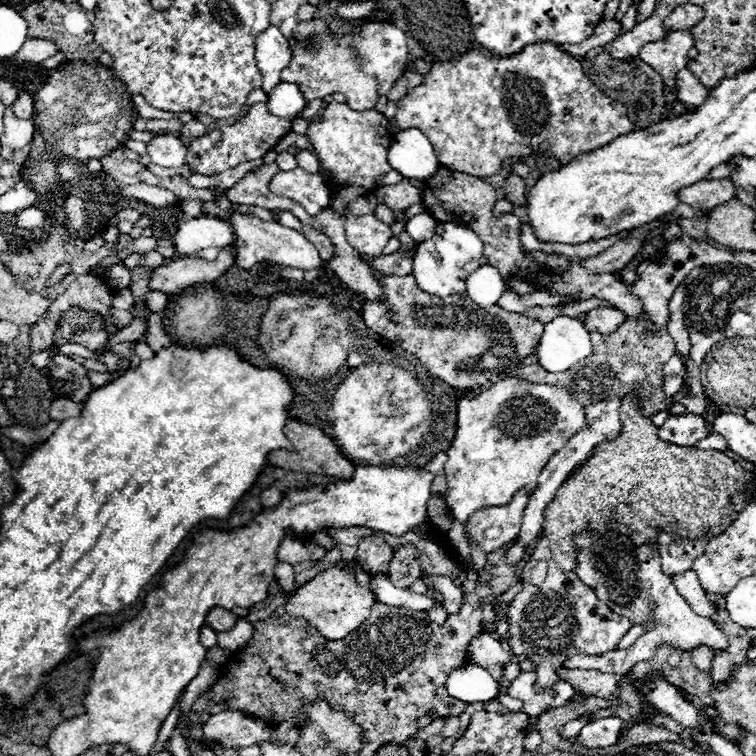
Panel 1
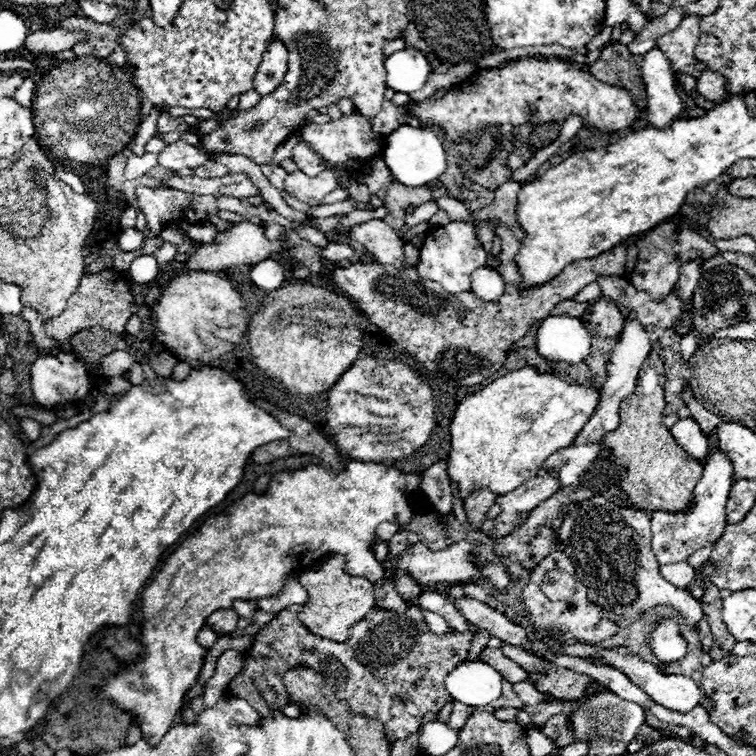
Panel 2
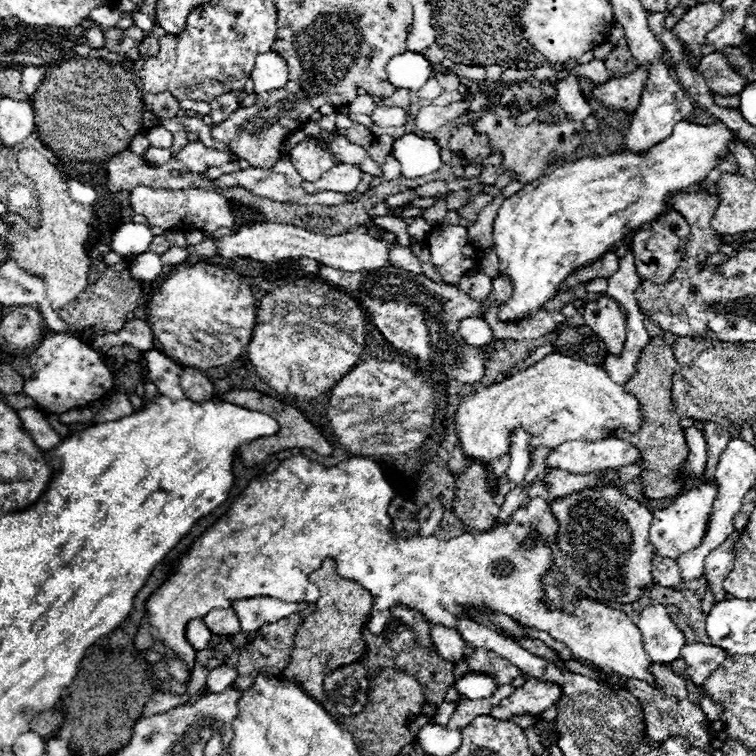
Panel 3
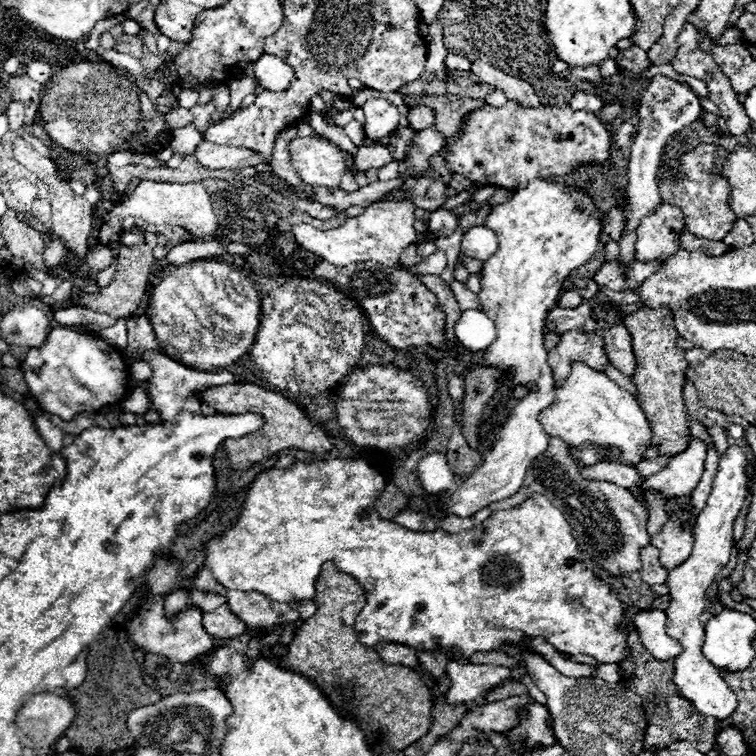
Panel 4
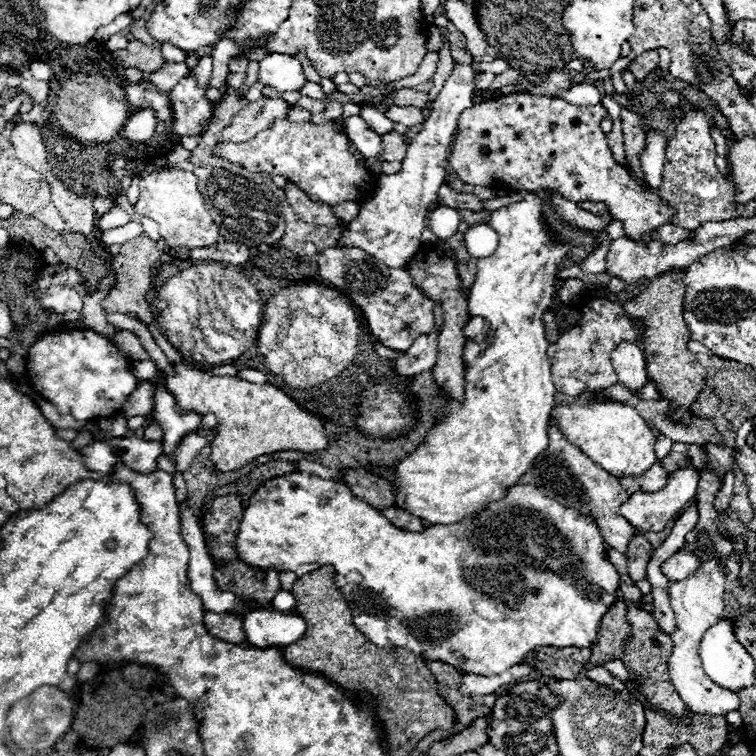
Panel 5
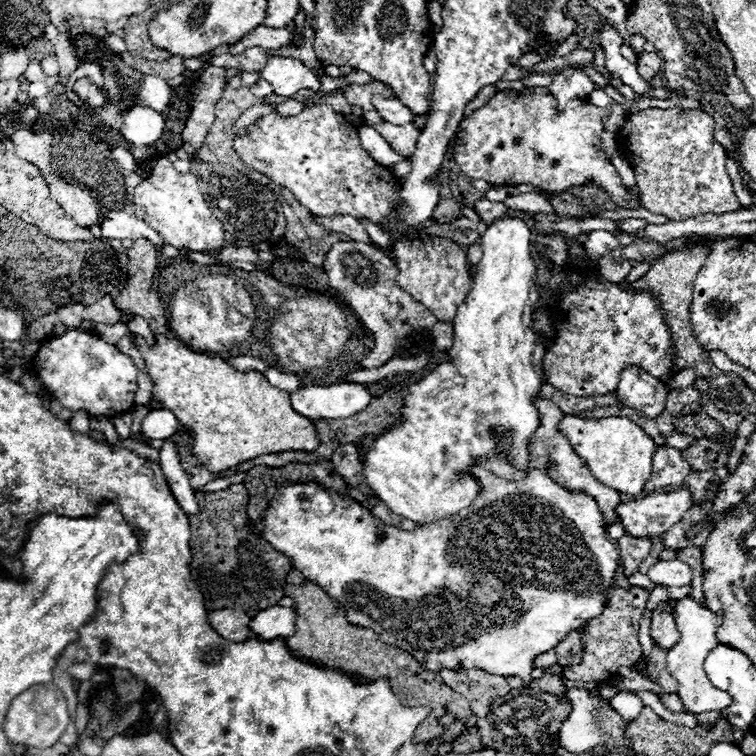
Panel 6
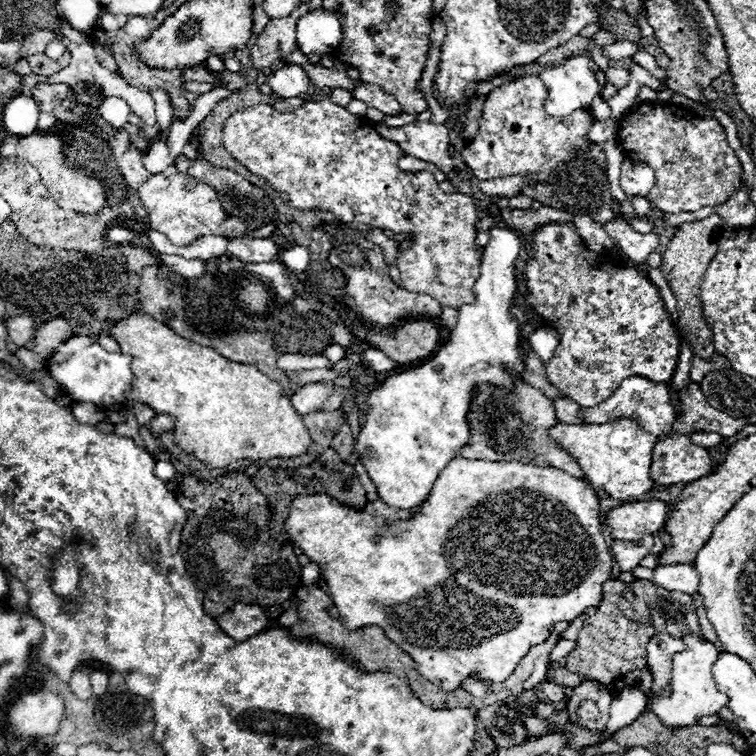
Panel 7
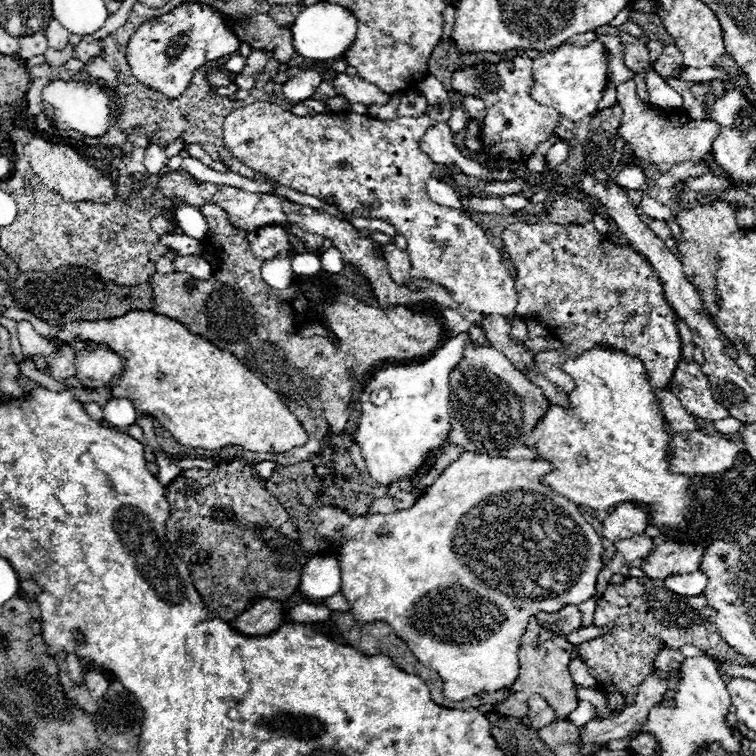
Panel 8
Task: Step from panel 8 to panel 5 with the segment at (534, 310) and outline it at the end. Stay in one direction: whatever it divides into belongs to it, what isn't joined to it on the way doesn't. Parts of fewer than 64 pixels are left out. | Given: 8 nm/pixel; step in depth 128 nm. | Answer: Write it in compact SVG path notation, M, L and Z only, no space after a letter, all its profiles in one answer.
M594 298L588 304L576 306L576 310L582 314L582 322L574 326L572 330L562 332L558 342L548 346L552 382L558 392L568 394L568 396L578 396L584 388L600 390L600 388L614 386L618 378L610 362L612 348L616 348L620 340L636 342L640 336L638 326L626 316L624 308L618 302Z

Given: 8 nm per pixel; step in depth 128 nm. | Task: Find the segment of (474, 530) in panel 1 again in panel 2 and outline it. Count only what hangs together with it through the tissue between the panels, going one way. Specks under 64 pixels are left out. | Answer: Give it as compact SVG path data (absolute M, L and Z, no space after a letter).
M538 474L532 480L520 484L512 492L496 498L496 504L502 508L502 512L494 520L486 520L478 530L488 534L490 538L504 538L514 528L526 522L528 514L546 498L550 498L554 492L560 490L560 482L552 480L550 476Z

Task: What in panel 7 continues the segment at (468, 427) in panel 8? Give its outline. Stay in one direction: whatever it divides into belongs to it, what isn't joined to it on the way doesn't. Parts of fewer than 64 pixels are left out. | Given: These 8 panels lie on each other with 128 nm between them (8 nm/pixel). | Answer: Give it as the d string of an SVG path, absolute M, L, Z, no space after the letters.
M516 382L516 390L512 394L506 394L504 390L490 390L486 386L478 388L480 394L474 400L470 408L470 436L472 442L460 450L462 458L472 458L472 460L486 460L486 462L528 462L536 466L552 466L560 468L566 474L586 482L582 468L578 462L558 446L548 434L552 426L558 424L556 418L556 408L554 402L548 400L540 390Z

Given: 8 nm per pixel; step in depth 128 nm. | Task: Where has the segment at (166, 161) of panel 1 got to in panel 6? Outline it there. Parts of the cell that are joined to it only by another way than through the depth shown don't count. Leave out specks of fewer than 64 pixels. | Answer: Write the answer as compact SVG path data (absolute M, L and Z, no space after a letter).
M324 104L310 106L292 118L284 118L278 112L264 116L260 120L260 124L256 124L248 130L246 138L234 138L234 150L248 168L272 178L276 184L280 184L284 188L288 188L294 194L294 198L316 216L348 214L348 216L356 216L356 218L358 216L368 218L376 224L390 210L390 202L396 198L396 192L398 192L392 172L386 166L378 164L362 148L356 126L346 122L342 114L336 114L330 106L324 106Z

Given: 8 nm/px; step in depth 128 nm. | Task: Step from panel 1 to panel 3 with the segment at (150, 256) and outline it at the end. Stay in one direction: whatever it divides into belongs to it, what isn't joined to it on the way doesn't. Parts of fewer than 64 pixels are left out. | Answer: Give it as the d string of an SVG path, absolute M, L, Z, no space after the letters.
M172 246L172 248L170 248L170 250L166 250L160 258L162 258L162 262L164 262L164 264L180 264L180 262L184 262L184 260L188 258L188 252L186 252L186 248Z

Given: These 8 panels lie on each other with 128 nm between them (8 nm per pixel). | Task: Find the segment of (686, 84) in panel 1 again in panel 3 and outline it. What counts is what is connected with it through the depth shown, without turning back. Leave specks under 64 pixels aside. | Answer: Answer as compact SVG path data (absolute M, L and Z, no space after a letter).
M708 54L700 58L698 72L704 76L708 88L720 96L734 96L740 94L746 82L728 66L728 60L720 54Z

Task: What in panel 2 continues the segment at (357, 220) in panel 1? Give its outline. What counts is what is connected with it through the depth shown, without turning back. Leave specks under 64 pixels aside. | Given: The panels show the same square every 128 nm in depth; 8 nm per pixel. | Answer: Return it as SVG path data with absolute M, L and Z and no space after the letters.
M374 218L374 220L362 222L350 228L348 236L356 240L356 244L360 244L362 248L368 248L368 252L378 264L392 264L396 268L406 266L402 256L404 242L400 240L400 234L384 220Z

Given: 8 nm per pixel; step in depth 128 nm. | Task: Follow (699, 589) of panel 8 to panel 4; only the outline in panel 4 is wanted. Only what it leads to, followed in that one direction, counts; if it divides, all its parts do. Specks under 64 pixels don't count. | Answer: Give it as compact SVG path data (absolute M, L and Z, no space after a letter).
M678 510L668 516L668 522L664 524L664 528L658 534L654 534L650 540L650 544L660 550L660 564L664 564L664 568L668 570L682 564L692 552L694 528L688 526L690 520L692 520L690 512Z

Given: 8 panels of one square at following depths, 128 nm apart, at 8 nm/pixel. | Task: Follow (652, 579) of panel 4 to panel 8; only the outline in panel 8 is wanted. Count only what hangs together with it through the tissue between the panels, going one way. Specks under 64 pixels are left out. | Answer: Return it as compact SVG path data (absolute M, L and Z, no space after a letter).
M636 536L636 540L620 540L614 546L618 548L618 552L624 554L626 562L632 562L636 558L646 558L654 550L652 538L648 536Z

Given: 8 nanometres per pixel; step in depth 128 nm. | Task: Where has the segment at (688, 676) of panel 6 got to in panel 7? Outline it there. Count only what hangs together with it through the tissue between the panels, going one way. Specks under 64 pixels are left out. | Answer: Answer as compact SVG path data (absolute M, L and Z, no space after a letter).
M696 634L684 636L684 644L686 650L672 656L672 682L670 682L672 696L670 698L654 696L651 699L651 711L662 720L662 724L670 726L694 726L696 718L712 716L728 704L728 696L718 692L712 680L712 664L720 654L716 646L698 638Z

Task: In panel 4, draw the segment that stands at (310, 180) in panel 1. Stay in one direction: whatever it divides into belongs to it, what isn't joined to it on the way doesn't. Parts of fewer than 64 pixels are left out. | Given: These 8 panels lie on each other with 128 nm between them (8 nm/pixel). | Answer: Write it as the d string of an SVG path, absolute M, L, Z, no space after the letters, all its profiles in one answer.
M366 144L366 146L362 146L358 150L356 160L350 164L350 172L352 172L352 176L356 176L358 172L366 174L370 168L380 168L380 166L384 166L388 162L392 162L392 156L390 156L388 148Z

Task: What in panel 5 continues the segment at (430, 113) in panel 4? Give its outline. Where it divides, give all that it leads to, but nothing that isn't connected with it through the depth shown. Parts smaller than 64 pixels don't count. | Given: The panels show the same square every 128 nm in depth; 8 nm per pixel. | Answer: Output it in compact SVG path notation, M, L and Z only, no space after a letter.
M392 106L392 108L386 110L386 116L392 122L400 122L402 126L408 126L408 128L424 122L422 110L416 108L416 106Z

